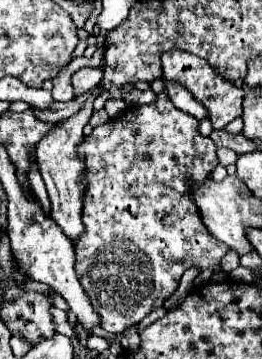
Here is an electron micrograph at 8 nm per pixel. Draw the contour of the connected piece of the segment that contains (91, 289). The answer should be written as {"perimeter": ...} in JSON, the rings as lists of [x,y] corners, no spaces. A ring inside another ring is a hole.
{"perimeter":[[[161,91],[161,93],[157,93],[157,99],[153,103],[131,105],[123,115],[119,115],[115,119],[109,119],[107,123],[95,127],[91,131],[91,135],[87,135],[85,141],[81,143],[81,153],[85,153],[85,171],[87,171],[87,189],[85,189],[85,201],[83,201],[83,225],[85,225],[85,233],[81,233],[81,237],[79,237],[77,245],[75,245],[75,273],[77,273],[79,281],[81,281],[81,287],[89,295],[89,301],[91,301],[95,313],[101,317],[101,329],[105,329],[107,333],[119,335],[119,333],[123,333],[123,329],[127,329],[131,325],[137,325],[145,315],[149,315],[149,311],[161,307],[165,303],[165,299],[169,299],[175,293],[175,289],[179,287],[179,281],[181,281],[181,275],[183,275],[185,269],[189,269],[193,265],[201,267],[201,269],[207,269],[207,267],[219,269],[221,259],[229,251],[227,245],[221,245],[221,241],[217,241],[205,229],[205,225],[201,223],[201,217],[197,213],[197,207],[195,207],[195,203],[189,197],[187,179],[191,179],[195,183],[201,183],[219,165],[215,143],[209,137],[199,135],[197,125],[199,125],[199,121],[193,115],[177,109],[171,103],[167,91]]]}

